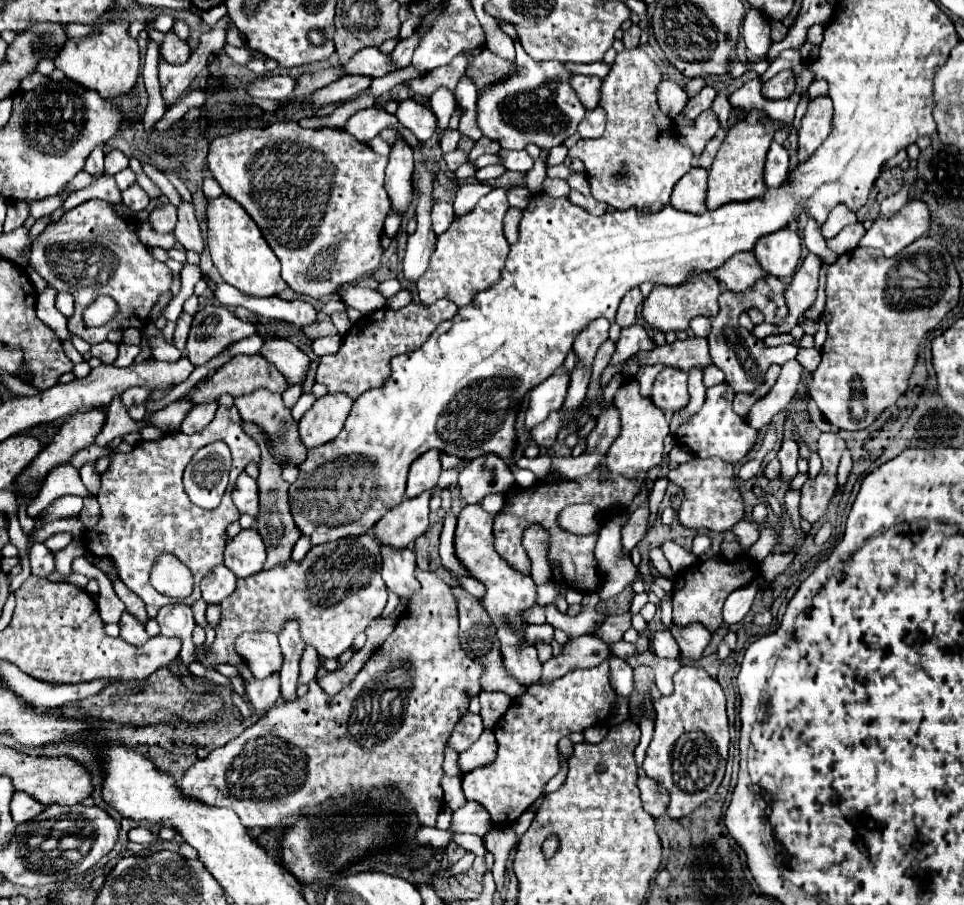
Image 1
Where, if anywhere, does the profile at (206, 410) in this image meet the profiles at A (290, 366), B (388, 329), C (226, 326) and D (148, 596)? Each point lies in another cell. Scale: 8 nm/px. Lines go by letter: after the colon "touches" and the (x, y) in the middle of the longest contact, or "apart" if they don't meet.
A: apart
B: apart
C: apart
D: touches (202, 429)

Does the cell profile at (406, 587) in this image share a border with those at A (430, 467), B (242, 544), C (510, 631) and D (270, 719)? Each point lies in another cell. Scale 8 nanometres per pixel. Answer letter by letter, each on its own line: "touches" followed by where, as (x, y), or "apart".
A: apart
B: apart
C: apart
D: touches (419, 583)

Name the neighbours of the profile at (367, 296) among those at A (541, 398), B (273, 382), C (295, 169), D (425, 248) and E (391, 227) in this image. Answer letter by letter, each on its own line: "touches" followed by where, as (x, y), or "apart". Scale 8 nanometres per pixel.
A: apart
B: apart
C: touches (346, 285)
D: apart
E: apart

